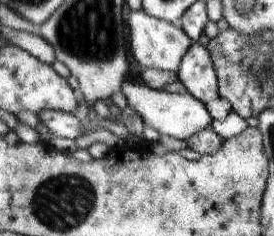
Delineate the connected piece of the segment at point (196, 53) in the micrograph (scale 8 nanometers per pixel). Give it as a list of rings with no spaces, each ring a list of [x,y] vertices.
[[[193,42],[185,53],[176,74],[187,92],[205,106],[220,97],[218,78],[209,51],[198,42]]]

